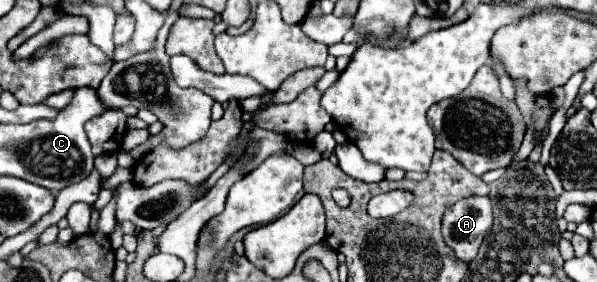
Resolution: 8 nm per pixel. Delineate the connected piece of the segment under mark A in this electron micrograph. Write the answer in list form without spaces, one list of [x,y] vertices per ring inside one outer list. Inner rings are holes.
[[[468,197],[446,209],[442,219],[442,237],[454,249],[460,261],[470,263],[482,239],[492,227],[490,197]]]

